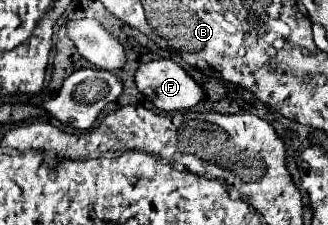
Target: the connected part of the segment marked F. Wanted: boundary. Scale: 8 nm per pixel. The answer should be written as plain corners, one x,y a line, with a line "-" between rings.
173,60
141,64
135,82
139,92
151,98
151,102
165,112
193,108
205,96
201,86

